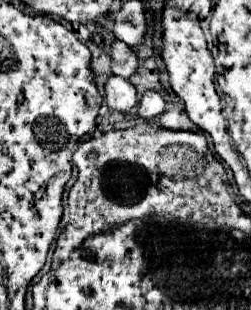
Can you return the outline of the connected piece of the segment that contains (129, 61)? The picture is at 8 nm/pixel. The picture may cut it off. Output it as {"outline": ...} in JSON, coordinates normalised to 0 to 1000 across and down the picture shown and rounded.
{"outline":[[[462,132],[446,145],[446,197],[454,197],[446,235],[494,255],[518,255],[550,229],[550,210],[558,210],[558,184],[542,177],[542,165],[486,132]]]}

